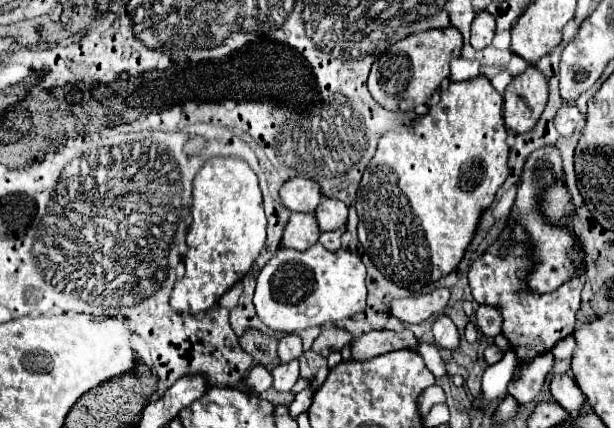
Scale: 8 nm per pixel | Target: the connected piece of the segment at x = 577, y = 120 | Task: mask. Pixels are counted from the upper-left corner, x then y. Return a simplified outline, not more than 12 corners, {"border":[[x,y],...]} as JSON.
{"border":[[563,105],[555,127],[563,137],[581,129],[585,117],[575,105]]}

